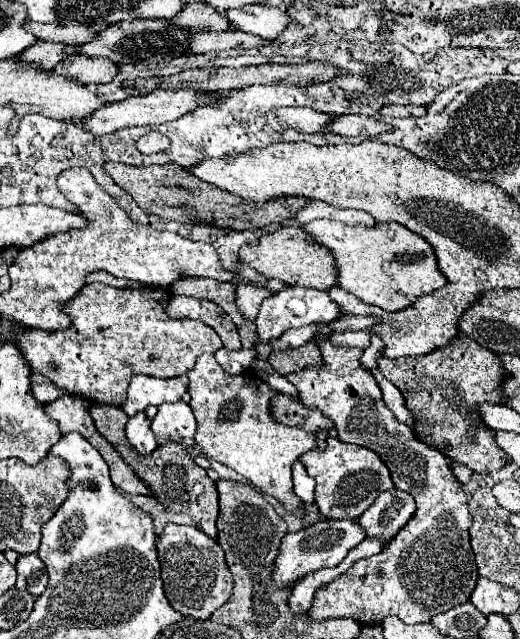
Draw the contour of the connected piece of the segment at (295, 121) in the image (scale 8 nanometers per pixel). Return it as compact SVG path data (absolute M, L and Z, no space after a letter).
M278 107L274 115L280 119L280 123L286 123L286 127L294 127L304 133L320 133L332 119L332 115L304 107Z

